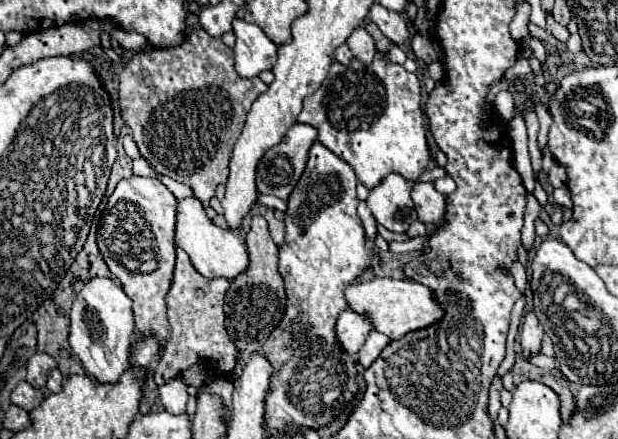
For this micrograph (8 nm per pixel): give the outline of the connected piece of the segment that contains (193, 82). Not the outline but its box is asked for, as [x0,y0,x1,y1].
[118,29,268,207]

